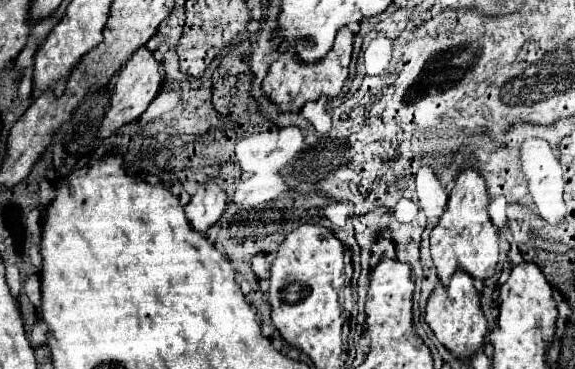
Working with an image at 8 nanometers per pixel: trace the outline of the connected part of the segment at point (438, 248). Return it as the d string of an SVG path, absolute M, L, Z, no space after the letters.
M473 166L465 168L457 176L455 186L449 192L447 212L443 212L437 226L431 230L431 256L433 256L433 264L437 266L439 280L443 284L449 284L457 268L463 268L473 278L485 280L493 276L499 258L499 228L491 222L487 204L489 204L489 194L487 194L485 178L481 176L481 172L477 172L477 168Z

